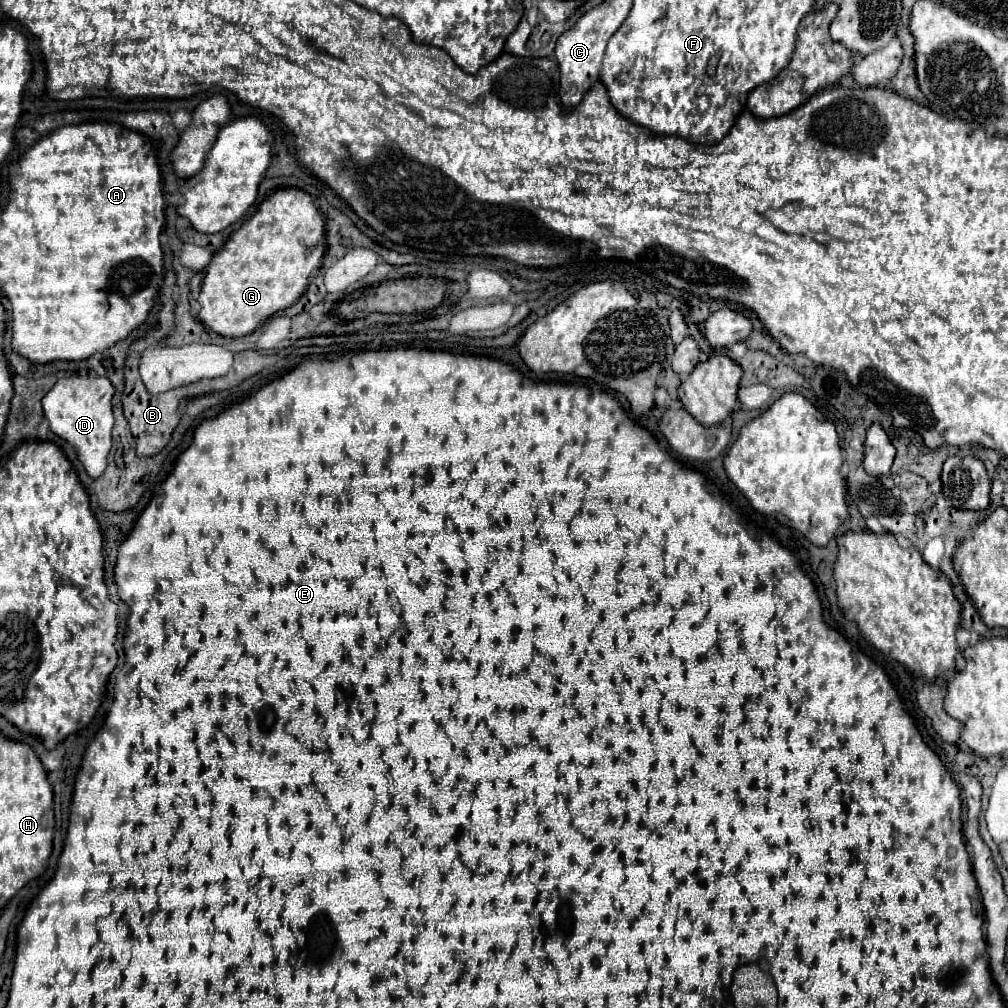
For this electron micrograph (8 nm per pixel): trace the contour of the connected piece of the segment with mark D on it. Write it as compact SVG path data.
M71 374L55 382L55 386L43 398L43 414L51 424L51 430L71 442L77 448L79 460L83 462L89 476L97 478L105 470L105 458L111 450L111 428L113 428L113 414L111 414L111 398L113 398L113 384L105 376L97 374Z

